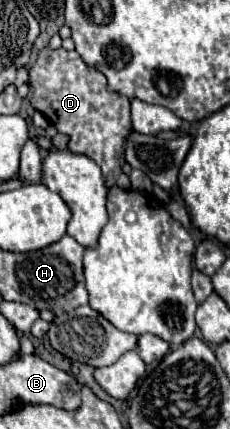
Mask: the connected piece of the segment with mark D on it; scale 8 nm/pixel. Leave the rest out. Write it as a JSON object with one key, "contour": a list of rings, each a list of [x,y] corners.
{"contour":[[[44,47],[38,53],[36,63],[30,67],[30,105],[40,111],[58,133],[68,135],[68,151],[88,155],[104,173],[106,185],[112,187],[122,173],[124,165],[124,143],[132,133],[130,121],[130,99],[108,91],[108,83],[100,71],[88,67],[76,51]]]}

